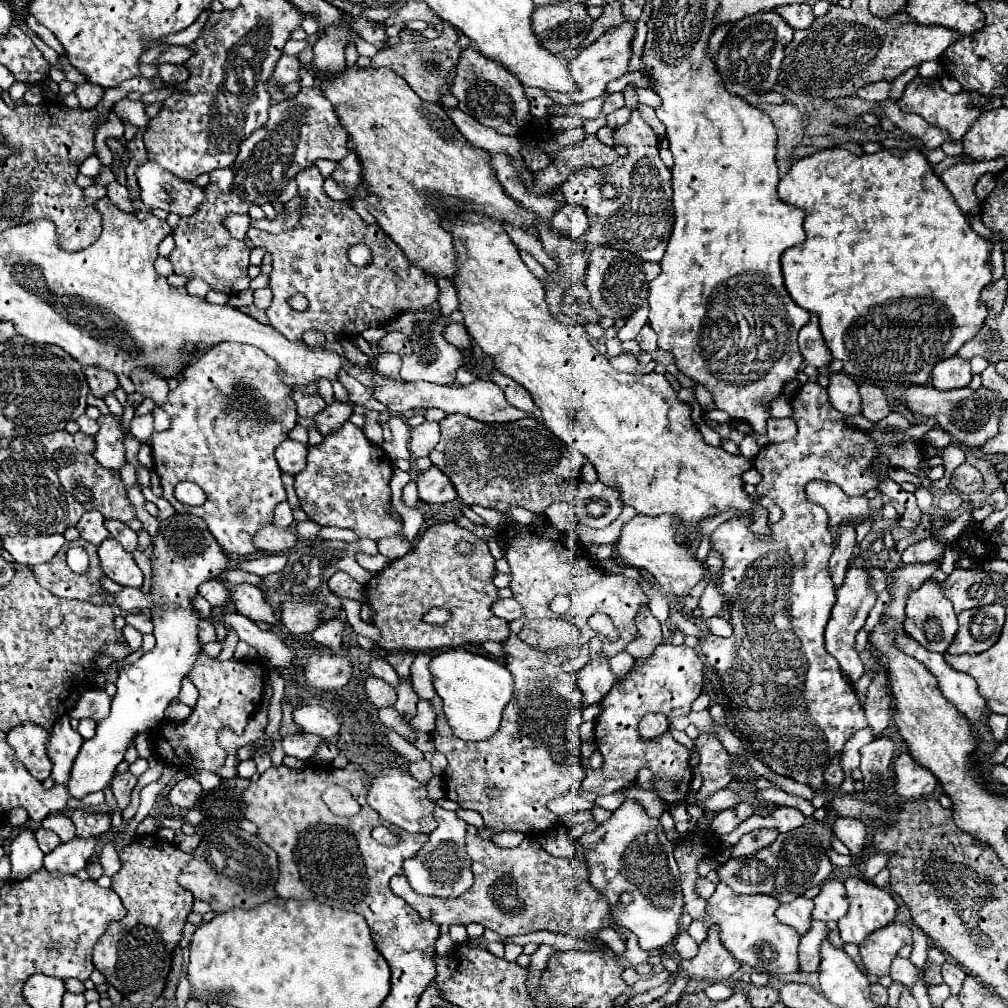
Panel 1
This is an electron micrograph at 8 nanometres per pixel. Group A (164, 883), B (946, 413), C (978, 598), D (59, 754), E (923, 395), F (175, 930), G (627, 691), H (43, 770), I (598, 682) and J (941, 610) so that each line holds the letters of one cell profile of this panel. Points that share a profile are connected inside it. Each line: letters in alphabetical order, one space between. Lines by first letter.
A F
B E
C
D
G
H
I
J

